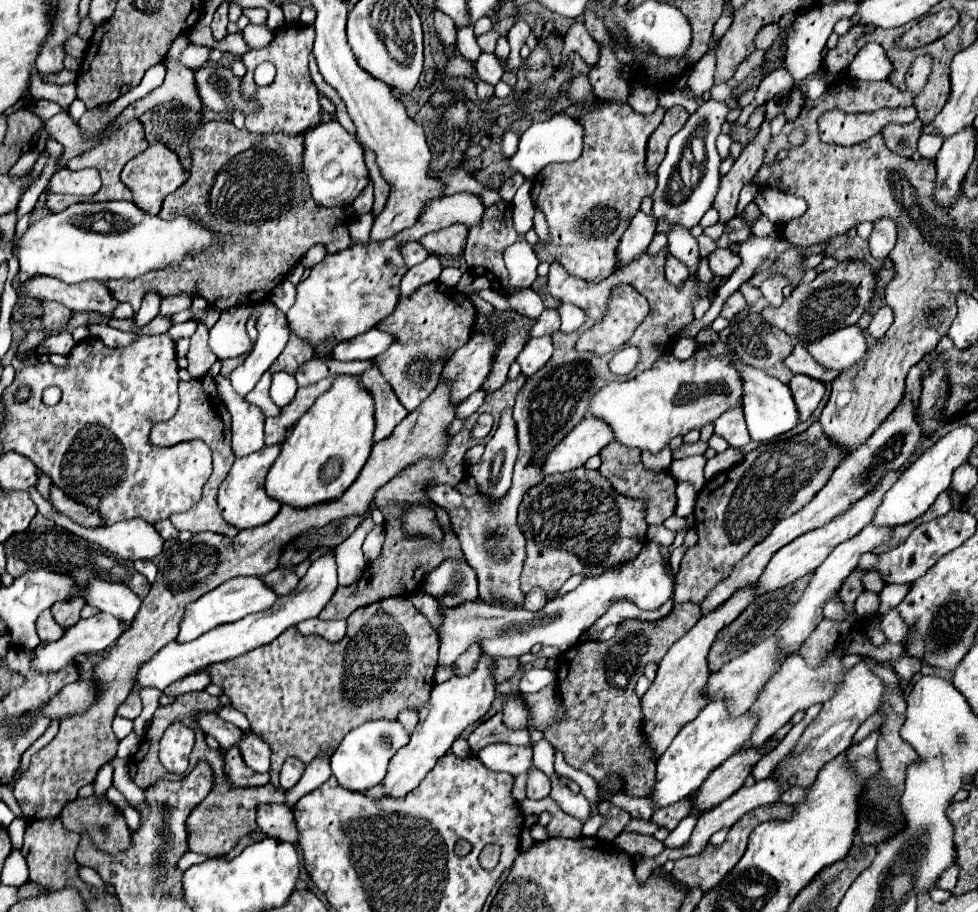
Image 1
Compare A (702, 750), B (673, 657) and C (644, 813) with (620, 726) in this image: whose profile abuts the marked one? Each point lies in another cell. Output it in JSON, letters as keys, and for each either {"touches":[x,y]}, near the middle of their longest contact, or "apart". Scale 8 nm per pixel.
{"A":{"touches":[654,778]},"B":{"touches":[642,732]},"C":{"touches":[635,796]}}

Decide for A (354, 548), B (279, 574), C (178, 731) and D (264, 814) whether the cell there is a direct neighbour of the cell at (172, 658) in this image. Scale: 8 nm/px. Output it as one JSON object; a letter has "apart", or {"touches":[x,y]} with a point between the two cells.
{"A":{"touches":[337,568]},"B":{"touches":[291,591]},"C":"apart","D":"apart"}

